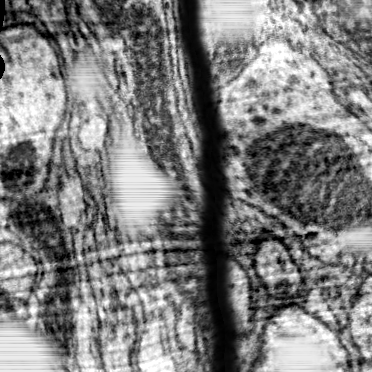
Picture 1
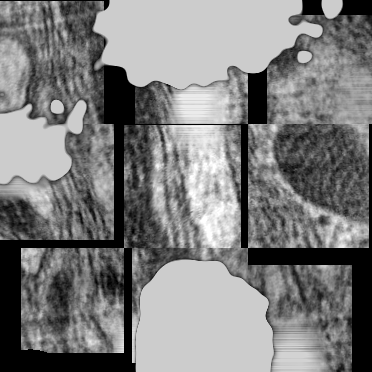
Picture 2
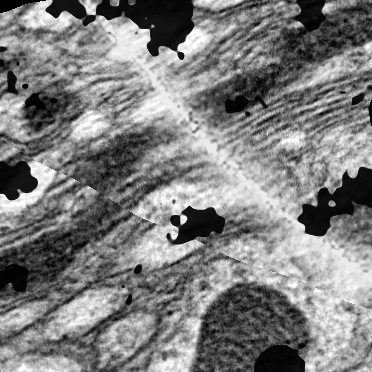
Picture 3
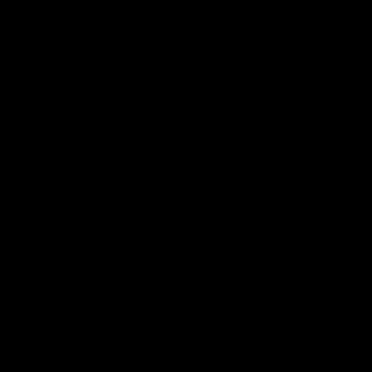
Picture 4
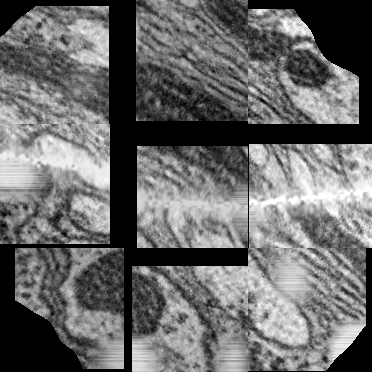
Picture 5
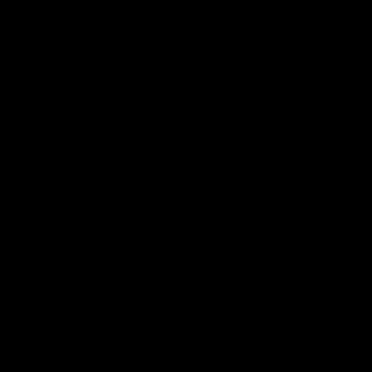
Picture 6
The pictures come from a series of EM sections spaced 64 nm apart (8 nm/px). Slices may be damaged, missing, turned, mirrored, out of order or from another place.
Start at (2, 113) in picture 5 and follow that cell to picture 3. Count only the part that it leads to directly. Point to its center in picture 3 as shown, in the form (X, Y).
(16, 319)

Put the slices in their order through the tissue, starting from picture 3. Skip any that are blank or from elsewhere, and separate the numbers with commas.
3, 2, 1, 5

